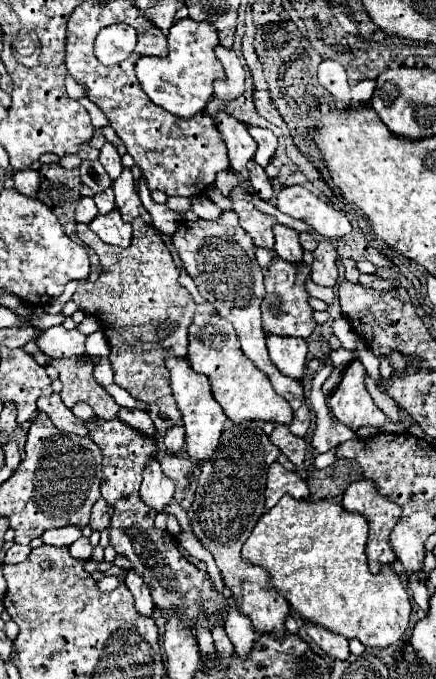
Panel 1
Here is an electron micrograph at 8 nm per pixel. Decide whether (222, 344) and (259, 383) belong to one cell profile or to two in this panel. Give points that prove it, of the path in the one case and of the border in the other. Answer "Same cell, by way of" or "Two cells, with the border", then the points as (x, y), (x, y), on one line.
Same cell, by way of (225, 350), (237, 373)

